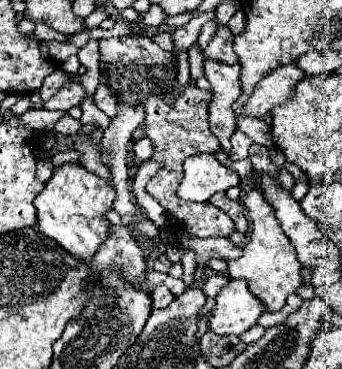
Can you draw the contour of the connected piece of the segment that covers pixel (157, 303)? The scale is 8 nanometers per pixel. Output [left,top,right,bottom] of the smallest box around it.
[152,284,173,309]

